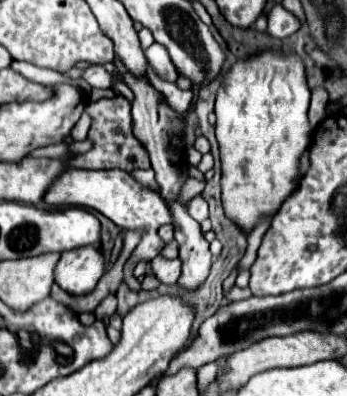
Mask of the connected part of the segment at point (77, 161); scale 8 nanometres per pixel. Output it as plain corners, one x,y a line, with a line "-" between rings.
118,95
114,99
102,97
98,101
88,103
84,111
92,119
88,139
94,141
94,147
84,155
70,157
66,161
70,167
80,167
80,169
122,169
122,171
134,171
134,169
148,169
150,167
150,157
148,157
144,145
132,133
130,103
128,103
126,97
122,97
122,95

